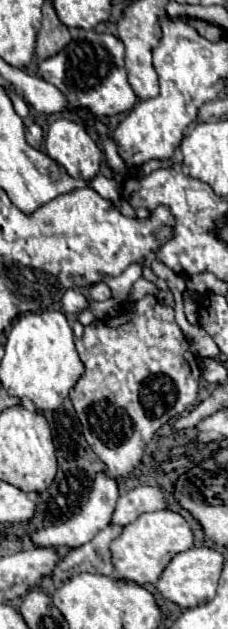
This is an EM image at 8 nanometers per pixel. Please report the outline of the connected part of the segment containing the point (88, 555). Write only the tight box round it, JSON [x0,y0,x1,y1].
[52,526,122,582]

